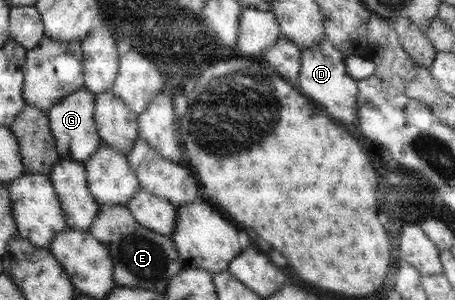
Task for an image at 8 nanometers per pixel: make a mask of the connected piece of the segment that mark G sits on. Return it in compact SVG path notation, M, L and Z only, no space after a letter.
M82 86L66 95L48 111L51 133L61 159L84 163L103 144L95 125L94 107L95 95Z

